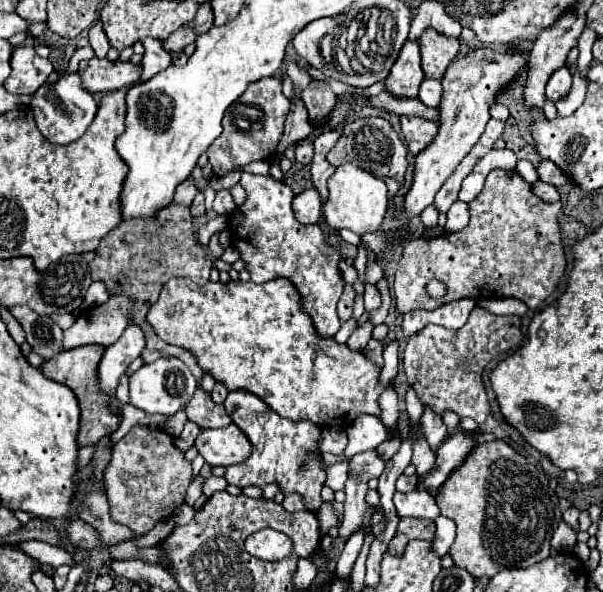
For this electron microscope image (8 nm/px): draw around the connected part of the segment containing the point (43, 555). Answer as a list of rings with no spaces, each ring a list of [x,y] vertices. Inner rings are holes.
[[[36,539],[22,541],[20,551],[26,553],[28,557],[32,557],[34,561],[46,563],[46,565],[52,565],[52,567],[58,567],[58,565],[64,565],[64,563],[68,563],[70,567],[74,565],[74,559],[72,559],[70,553],[66,553],[64,549],[60,549],[56,545],[44,543],[44,541],[36,541]]]

